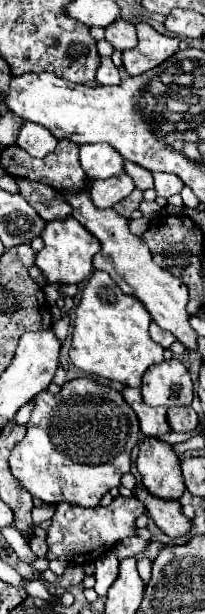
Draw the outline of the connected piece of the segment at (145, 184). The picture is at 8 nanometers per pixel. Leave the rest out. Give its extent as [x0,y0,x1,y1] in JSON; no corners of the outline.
[126,162,152,190]

